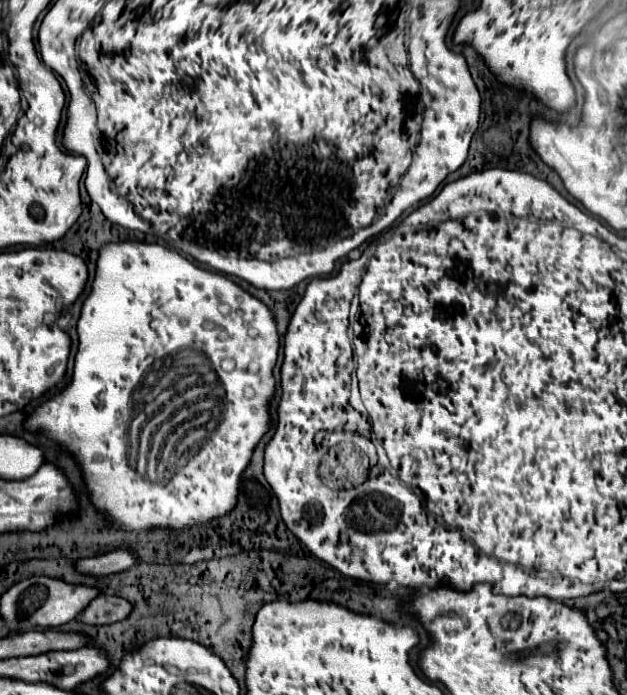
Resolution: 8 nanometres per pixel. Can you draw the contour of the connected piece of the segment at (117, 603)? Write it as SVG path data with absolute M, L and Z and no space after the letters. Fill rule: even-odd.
M99 594L89 602L89 606L79 614L79 622L83 624L111 624L123 620L131 612L131 604L117 596Z

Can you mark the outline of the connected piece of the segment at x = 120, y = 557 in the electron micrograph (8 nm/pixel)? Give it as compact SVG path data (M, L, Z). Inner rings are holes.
M115 550L115 552L107 552L103 556L79 560L75 564L75 570L79 574L89 574L89 576L109 576L109 574L131 568L135 562L137 562L135 554L131 554L127 550Z

